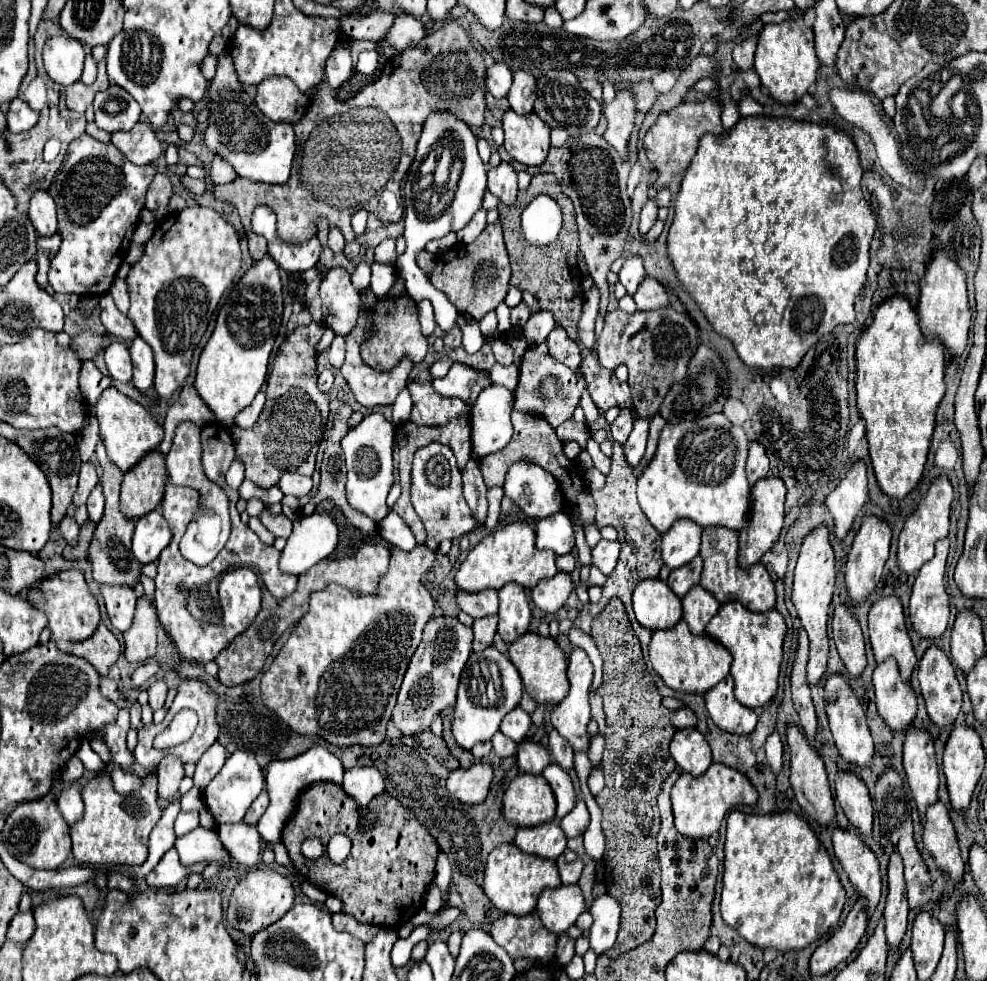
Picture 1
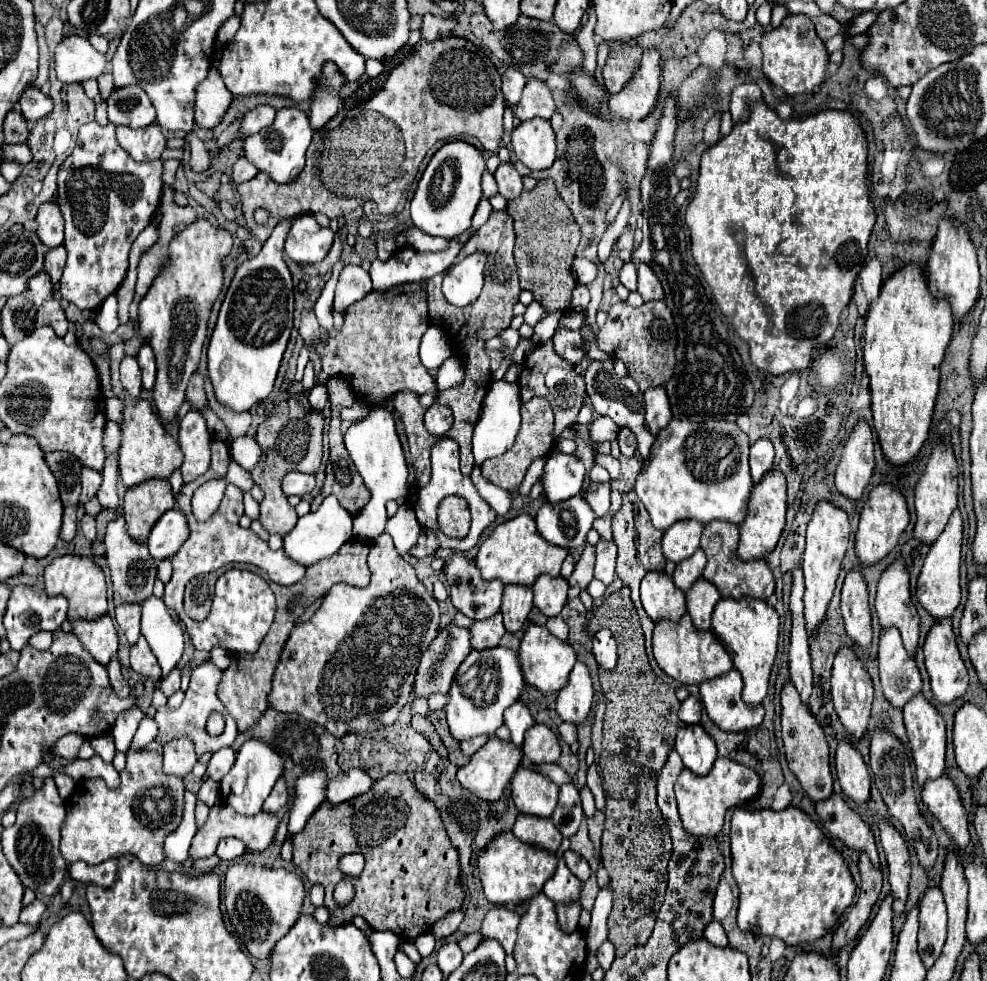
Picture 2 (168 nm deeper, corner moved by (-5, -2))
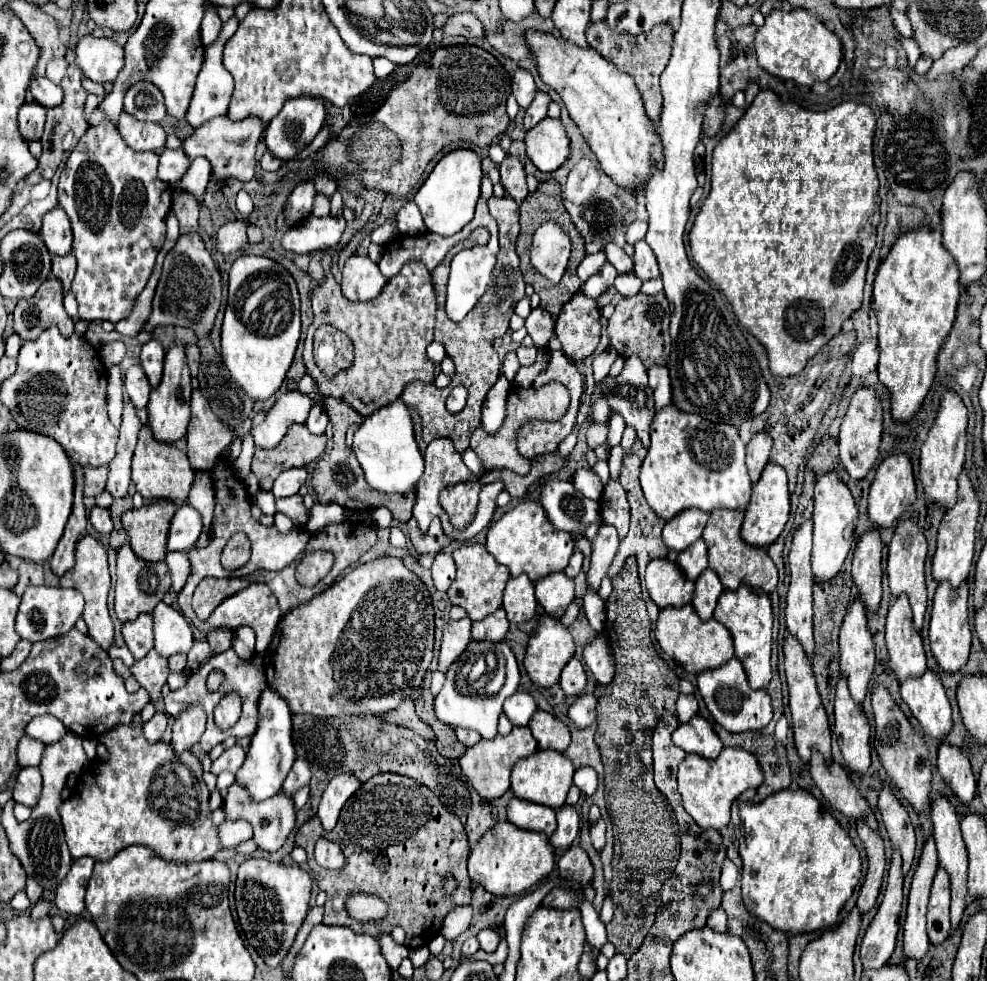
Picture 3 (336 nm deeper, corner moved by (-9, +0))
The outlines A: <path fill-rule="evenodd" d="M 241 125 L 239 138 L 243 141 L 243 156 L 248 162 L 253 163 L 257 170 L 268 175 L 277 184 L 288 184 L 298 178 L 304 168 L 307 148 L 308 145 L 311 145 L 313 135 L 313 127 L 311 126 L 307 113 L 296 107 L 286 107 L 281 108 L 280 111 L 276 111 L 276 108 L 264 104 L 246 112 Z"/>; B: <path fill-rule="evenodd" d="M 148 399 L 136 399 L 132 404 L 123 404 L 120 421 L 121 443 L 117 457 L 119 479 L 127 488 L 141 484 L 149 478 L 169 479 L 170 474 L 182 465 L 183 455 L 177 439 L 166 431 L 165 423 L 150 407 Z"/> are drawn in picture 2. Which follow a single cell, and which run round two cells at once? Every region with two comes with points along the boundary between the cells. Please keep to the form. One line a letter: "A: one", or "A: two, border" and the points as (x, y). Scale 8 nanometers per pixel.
A: two, border (277, 111), (270, 125), (241, 139)
B: one

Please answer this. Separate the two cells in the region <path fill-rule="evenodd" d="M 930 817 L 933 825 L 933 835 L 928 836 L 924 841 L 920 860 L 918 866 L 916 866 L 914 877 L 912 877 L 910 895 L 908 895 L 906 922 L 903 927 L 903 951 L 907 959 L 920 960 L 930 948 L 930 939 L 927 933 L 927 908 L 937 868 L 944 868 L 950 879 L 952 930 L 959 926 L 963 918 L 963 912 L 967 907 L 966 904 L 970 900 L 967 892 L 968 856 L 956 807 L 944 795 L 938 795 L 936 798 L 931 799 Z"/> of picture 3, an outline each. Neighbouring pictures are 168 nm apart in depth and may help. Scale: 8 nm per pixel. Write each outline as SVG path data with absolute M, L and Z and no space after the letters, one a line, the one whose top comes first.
M936 796L931 799L930 817L933 825L933 837L937 846L939 867L948 872L951 887L951 929L955 930L966 909L966 904L970 900L967 892L967 870L968 856L964 839L961 833L960 821L956 812L956 807L948 798Z
M931 835L924 841L920 860L912 877L910 895L908 895L906 922L903 927L903 951L907 959L920 960L930 948L927 908L937 868L939 868L937 846Z

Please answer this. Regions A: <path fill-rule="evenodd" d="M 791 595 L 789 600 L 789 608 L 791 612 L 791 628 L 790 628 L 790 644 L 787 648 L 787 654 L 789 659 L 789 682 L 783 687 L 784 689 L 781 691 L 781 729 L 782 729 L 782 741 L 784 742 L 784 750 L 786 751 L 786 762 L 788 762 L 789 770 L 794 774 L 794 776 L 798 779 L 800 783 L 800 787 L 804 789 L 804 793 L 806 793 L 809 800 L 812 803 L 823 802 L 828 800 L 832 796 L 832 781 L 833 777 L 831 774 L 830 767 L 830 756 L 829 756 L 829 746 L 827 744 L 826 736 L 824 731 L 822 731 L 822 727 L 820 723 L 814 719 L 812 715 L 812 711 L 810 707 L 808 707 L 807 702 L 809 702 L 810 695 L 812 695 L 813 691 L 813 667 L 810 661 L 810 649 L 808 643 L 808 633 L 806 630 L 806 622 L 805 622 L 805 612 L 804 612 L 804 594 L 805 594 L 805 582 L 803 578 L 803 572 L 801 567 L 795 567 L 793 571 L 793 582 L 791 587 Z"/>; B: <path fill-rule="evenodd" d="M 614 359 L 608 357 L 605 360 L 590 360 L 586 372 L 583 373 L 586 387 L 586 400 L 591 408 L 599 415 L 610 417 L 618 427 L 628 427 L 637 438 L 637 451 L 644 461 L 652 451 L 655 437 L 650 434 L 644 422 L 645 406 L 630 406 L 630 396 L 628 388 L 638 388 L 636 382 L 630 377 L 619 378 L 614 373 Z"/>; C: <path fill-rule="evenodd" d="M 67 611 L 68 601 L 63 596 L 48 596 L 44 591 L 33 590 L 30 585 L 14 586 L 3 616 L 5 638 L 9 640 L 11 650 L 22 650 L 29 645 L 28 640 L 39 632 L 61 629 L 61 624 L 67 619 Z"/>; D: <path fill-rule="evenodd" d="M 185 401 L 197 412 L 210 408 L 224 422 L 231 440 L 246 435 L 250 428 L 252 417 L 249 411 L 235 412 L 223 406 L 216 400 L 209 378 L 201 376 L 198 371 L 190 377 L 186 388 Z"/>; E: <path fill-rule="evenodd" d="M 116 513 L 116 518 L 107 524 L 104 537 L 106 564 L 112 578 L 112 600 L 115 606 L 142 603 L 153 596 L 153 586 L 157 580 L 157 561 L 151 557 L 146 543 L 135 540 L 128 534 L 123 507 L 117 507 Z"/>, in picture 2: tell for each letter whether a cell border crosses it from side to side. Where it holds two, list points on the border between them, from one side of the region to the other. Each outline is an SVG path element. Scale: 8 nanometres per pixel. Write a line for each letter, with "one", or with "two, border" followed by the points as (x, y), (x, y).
A: two, border (791, 680), (792, 685), (799, 694), (799, 698), (806, 704)
B: one
C: one
D: two, border (205, 377), (204, 388), (210, 407)
E: one

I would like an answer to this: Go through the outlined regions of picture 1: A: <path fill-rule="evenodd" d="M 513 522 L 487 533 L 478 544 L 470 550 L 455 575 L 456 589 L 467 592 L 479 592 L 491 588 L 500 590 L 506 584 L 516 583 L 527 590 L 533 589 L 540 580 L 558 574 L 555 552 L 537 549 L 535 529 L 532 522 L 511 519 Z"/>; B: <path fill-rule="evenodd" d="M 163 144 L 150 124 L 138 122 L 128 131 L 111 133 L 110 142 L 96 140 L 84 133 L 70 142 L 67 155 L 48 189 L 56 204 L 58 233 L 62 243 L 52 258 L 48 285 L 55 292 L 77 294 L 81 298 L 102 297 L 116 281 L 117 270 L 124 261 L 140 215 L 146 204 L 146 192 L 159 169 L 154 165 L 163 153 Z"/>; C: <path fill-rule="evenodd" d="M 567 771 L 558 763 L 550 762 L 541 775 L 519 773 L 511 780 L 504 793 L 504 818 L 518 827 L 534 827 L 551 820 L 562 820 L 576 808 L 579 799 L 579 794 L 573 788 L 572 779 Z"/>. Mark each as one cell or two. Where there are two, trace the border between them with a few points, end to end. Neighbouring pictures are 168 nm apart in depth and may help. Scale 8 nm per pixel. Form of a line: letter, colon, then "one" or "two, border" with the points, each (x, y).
A: one
B: two, border (110, 142), (133, 163), (154, 163)
C: two, border (542, 774), (555, 799), (555, 819)

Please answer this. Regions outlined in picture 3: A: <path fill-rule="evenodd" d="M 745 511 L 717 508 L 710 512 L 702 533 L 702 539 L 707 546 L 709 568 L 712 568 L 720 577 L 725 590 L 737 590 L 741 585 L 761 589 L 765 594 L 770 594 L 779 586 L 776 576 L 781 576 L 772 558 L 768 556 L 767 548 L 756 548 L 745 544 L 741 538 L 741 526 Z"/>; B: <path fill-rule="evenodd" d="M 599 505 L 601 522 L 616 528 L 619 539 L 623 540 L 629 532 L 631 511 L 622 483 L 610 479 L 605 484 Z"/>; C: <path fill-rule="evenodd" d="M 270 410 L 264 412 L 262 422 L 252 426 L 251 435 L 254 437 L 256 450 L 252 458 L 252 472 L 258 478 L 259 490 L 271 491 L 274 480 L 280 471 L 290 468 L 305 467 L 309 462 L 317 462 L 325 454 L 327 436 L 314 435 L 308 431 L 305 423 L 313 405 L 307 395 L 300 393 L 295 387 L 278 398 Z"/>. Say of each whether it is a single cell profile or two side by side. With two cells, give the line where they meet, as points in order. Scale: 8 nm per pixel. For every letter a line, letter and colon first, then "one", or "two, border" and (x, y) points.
A: one
B: one
C: two, border (304, 424), (294, 423), (278, 443), (269, 449), (256, 447)

